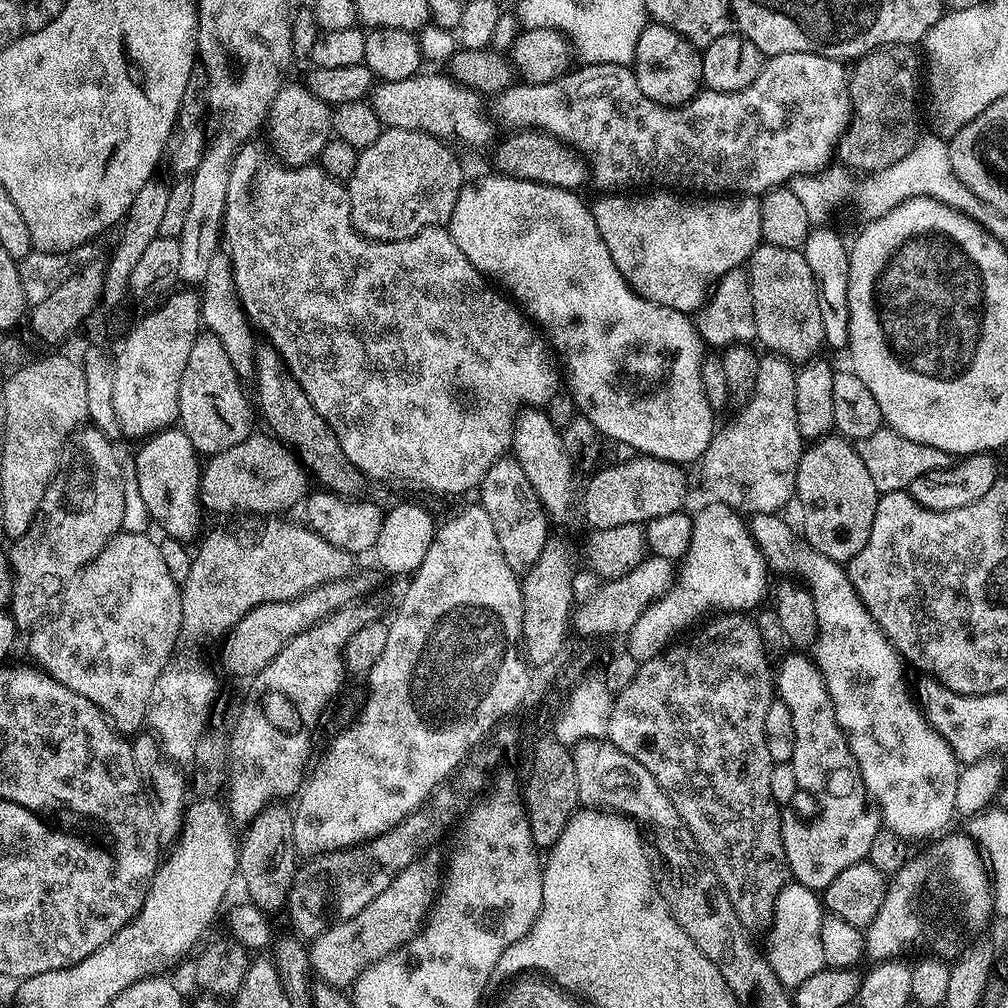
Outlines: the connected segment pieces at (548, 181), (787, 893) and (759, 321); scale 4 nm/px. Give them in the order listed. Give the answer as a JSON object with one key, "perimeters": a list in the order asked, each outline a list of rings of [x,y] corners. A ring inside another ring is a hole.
{"perimeters":[[[[516,130],[508,134],[497,146],[492,160],[496,163],[495,171],[499,175],[555,188],[579,189],[579,184],[588,176],[584,159],[576,149],[539,130]]],[[[789,882],[782,894],[778,894],[772,926],[766,932],[766,959],[785,988],[795,990],[802,986],[802,982],[806,982],[806,978],[811,978],[825,968],[822,958],[822,918],[825,915],[821,897],[813,889]]],[[[761,243],[748,259],[746,271],[750,278],[750,290],[754,294],[754,322],[756,340],[764,343],[769,353],[782,356],[791,362],[807,362],[817,355],[819,348],[825,347],[822,310],[818,310],[818,290],[810,266],[806,266],[803,251],[798,248],[783,248]]]]}

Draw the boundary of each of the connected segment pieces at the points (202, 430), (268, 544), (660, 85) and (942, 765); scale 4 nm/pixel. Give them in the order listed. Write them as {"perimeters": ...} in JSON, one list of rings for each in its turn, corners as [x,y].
{"perimeters":[[[[201,334],[193,339],[190,358],[186,358],[186,370],[182,370],[182,382],[178,386],[178,424],[190,438],[197,453],[211,458],[217,452],[230,450],[230,446],[238,446],[238,442],[252,435],[254,404],[250,396],[248,401],[243,386],[230,364],[225,347],[216,336]]],[[[288,518],[269,519],[272,521],[261,530],[260,540],[254,541],[253,544],[243,544],[232,532],[212,532],[199,541],[200,549],[195,549],[190,575],[186,577],[186,582],[180,585],[182,606],[180,634],[185,641],[188,639],[192,644],[208,644],[216,639],[219,641],[232,631],[232,627],[245,614],[254,610],[259,604],[293,600],[320,584],[343,579],[353,571],[351,570],[353,553],[330,546],[330,542],[326,542],[317,532],[303,523],[291,524],[284,519]]],[[[655,22],[644,25],[642,34],[638,34],[634,71],[642,94],[646,94],[646,98],[654,102],[665,104],[668,108],[688,104],[702,91],[704,79],[701,49],[682,34],[670,30],[670,26]]],[[[780,514],[753,516],[750,531],[756,539],[763,563],[768,563],[776,572],[784,572],[780,574],[785,577],[795,578],[807,589],[812,599],[814,614],[818,618],[814,663],[820,669],[824,685],[830,694],[838,726],[848,739],[850,750],[858,762],[864,790],[878,809],[883,827],[894,830],[894,834],[898,834],[903,840],[915,842],[939,837],[949,827],[947,824],[951,822],[952,816],[957,815],[956,795],[962,765],[952,753],[946,738],[928,720],[913,689],[912,692],[908,689],[908,680],[904,677],[905,661],[858,598],[845,565],[841,561],[826,558],[826,554],[818,554],[818,550],[814,550],[803,535],[797,529],[795,532],[782,517]]]]}

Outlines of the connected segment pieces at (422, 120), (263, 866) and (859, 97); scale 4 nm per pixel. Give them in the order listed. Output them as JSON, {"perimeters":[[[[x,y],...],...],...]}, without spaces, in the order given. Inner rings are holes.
{"perimeters":[[[[417,74],[398,82],[381,80],[370,93],[374,114],[378,114],[384,128],[401,128],[415,132],[429,132],[445,142],[456,135],[464,144],[484,144],[492,136],[493,123],[484,117],[482,96],[456,83],[448,74],[424,76]]],[[[283,803],[269,804],[252,820],[251,824],[243,831],[244,841],[238,844],[238,876],[244,879],[244,888],[248,891],[247,899],[253,906],[258,907],[265,914],[273,914],[285,907],[290,894],[290,886],[296,877],[298,867],[298,853],[294,846],[294,830],[292,829],[292,812],[284,809]]],[[[887,44],[881,48],[875,48],[872,52],[867,52],[851,65],[848,77],[848,93],[852,99],[853,118],[852,123],[848,126],[848,131],[841,137],[838,145],[838,160],[841,160],[842,163],[849,164],[852,168],[866,168],[864,170],[884,168],[906,155],[916,143],[918,139],[918,131],[916,132],[916,56],[918,60],[918,52],[915,47],[906,44]]]]}

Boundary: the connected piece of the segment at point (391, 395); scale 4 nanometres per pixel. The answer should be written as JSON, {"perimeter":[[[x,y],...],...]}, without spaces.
{"perimeter":[[[248,142],[233,156],[222,231],[226,251],[233,262],[236,293],[248,320],[258,328],[268,330],[271,347],[280,353],[292,377],[310,398],[314,410],[318,410],[318,414],[322,414],[324,421],[331,426],[346,458],[365,477],[409,480],[434,492],[468,492],[471,488],[473,491],[494,461],[511,449],[512,431],[522,405],[547,405],[549,398],[558,391],[556,372],[552,369],[554,356],[541,329],[534,326],[533,321],[511,299],[503,300],[495,292],[497,289],[490,283],[489,277],[478,271],[470,258],[458,250],[458,242],[454,242],[447,227],[427,228],[405,240],[369,240],[361,236],[352,224],[348,189],[341,181],[327,176],[319,166],[289,168],[273,159],[267,151],[264,152],[259,152],[252,142]]]}

